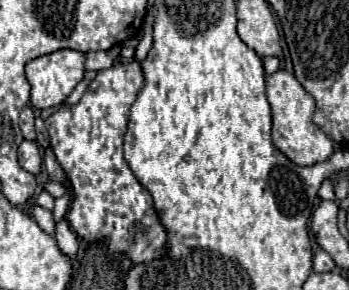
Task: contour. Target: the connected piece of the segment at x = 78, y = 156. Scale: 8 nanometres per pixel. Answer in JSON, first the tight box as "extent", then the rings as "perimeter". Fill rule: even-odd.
{"extent":[45,61,167,263],"perimeter":[[[139,61],[115,63],[111,69],[99,71],[99,75],[91,81],[91,85],[87,87],[79,103],[71,107],[63,107],[45,119],[53,153],[71,183],[73,201],[67,213],[69,225],[85,241],[93,241],[93,239],[97,241],[97,239],[109,237],[109,249],[115,255],[125,253],[133,263],[147,263],[155,257],[161,257],[165,253],[165,243],[167,243],[167,233],[157,221],[149,191],[141,187],[141,183],[131,173],[127,161],[123,159],[123,137],[125,137],[127,121],[129,121],[129,107],[137,99],[143,85],[145,85],[145,77],[143,77]]]}

